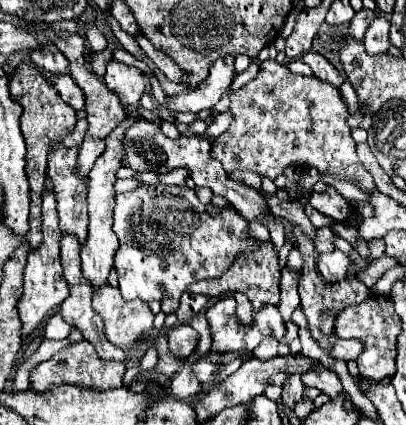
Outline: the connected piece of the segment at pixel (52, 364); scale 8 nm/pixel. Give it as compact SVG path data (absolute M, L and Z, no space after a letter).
M80 342L74 344L72 348L57 353L54 358L38 364L30 374L30 386L38 392L48 392L52 384L72 384L72 386L92 388L92 390L112 390L122 386L124 372L126 372L124 362L100 360L100 356L96 356L96 350L90 342Z

